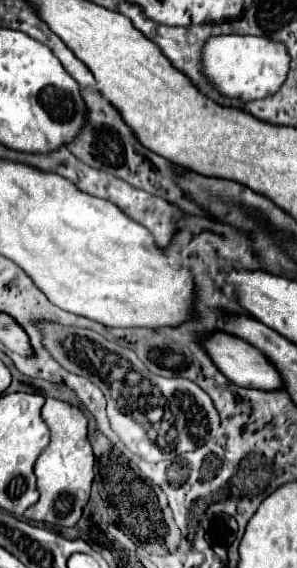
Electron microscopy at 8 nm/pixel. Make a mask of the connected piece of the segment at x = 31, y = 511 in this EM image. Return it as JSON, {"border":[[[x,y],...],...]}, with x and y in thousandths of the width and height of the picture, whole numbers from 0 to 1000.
{"border":[[[155,701],[155,711],[141,715],[141,739],[168,754],[168,782],[141,792],[114,820],[135,880],[81,901],[81,912],[189,926],[249,926],[276,908],[276,894],[296,884],[316,845],[316,799],[290,757],[296,736],[242,711]]]}

